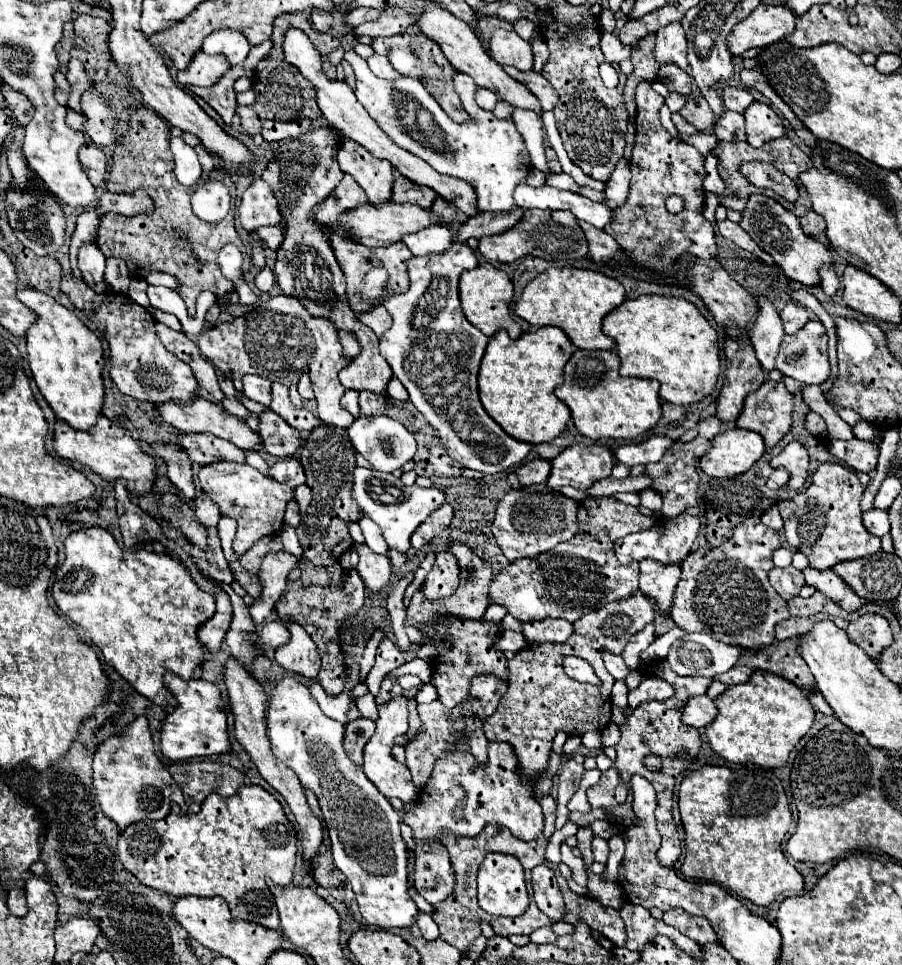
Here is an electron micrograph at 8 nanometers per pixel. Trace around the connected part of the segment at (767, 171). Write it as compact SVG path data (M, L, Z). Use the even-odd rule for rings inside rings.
M742 163L740 173L748 179L748 183L760 187L760 189L770 189L784 197L786 201L794 203L798 199L798 187L792 179L788 179L782 171L778 171L772 163Z

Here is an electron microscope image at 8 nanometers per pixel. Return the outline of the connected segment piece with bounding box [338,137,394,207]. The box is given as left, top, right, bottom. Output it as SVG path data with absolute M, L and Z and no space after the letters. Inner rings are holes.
M342 137L342 145L338 149L340 169L354 177L354 181L366 191L368 203L376 203L376 207L392 201L392 165L388 161L376 159L372 153L364 151L364 147L352 143L352 139Z

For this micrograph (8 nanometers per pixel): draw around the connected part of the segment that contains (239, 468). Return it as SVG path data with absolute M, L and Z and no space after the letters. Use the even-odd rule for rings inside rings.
M214 463L212 467L200 467L198 473L202 491L220 507L220 513L236 519L238 531L234 537L234 553L244 555L260 537L278 535L284 523L284 511L288 499L294 497L290 487L276 483L272 477L264 477L248 463Z

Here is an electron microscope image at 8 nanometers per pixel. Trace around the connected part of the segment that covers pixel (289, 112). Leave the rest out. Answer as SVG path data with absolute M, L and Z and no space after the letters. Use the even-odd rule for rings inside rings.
M286 13L286 15L278 15L274 19L274 31L272 31L272 51L268 53L268 57L264 57L258 67L256 67L256 73L254 73L254 93L256 93L256 103L252 107L238 107L236 113L240 115L242 119L242 127L244 131L252 137L256 133L260 133L262 129L262 123L272 119L272 121L296 121L296 119L302 119L302 117L308 117L308 119L318 119L320 117L320 109L316 105L316 91L312 91L312 85L308 85L308 81L296 73L296 67L290 67L290 63L284 61L284 55L282 55L282 35L288 27L298 27L302 29L304 33L308 33L310 41L318 47L318 51L322 53L322 61L324 61L324 71L328 71L328 77L330 79L336 79L336 67L332 67L326 59L326 53L336 49L340 45L340 41L328 33L318 33L318 31L312 31L312 25L308 23L308 17L304 13Z

